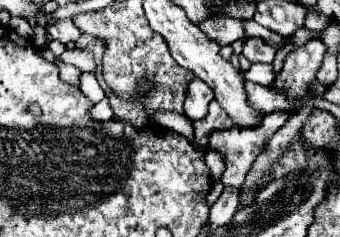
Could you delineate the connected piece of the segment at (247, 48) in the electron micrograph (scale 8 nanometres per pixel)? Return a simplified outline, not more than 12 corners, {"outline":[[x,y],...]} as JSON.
{"outline":[[250,38],[242,56],[250,62],[272,64],[280,46]]}

